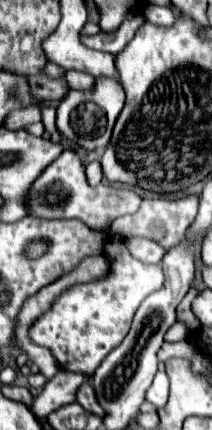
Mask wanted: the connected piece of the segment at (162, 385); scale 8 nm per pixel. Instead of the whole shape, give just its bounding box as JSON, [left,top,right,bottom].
[148,371,168,409]

